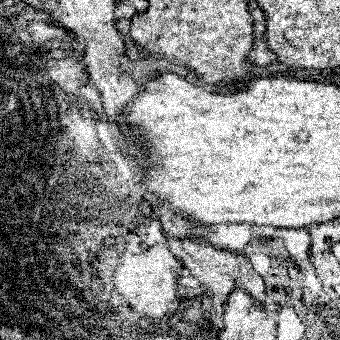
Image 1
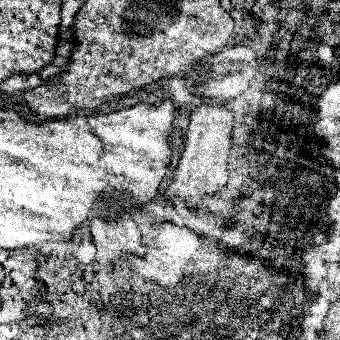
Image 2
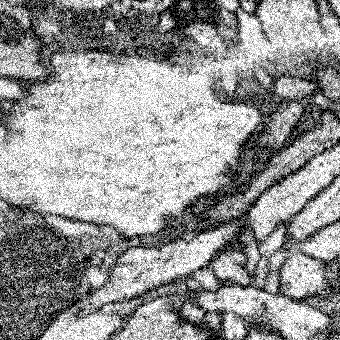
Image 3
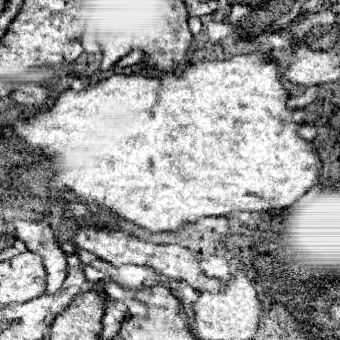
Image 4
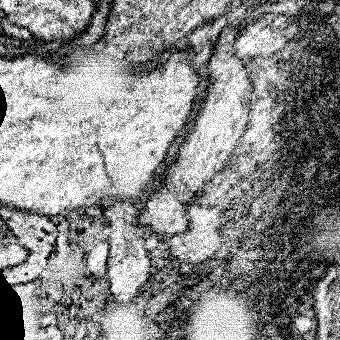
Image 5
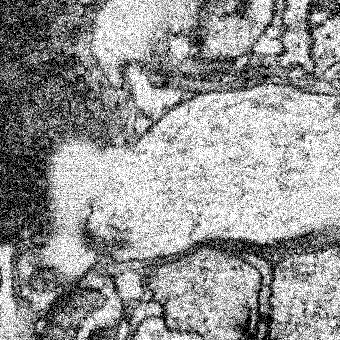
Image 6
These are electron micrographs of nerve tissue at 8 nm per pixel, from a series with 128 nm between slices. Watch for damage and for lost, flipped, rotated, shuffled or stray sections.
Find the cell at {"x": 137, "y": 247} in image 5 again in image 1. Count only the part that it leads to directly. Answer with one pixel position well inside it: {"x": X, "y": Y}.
{"x": 248, "y": 336}

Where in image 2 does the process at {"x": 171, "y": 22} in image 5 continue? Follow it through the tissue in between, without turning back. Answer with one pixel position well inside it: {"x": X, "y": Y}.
{"x": 127, "y": 42}

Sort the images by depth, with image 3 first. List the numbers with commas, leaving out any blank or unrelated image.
3, 4, 6, 1, 5, 2

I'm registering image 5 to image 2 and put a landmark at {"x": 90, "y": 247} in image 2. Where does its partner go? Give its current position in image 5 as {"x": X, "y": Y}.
{"x": 97, "y": 209}

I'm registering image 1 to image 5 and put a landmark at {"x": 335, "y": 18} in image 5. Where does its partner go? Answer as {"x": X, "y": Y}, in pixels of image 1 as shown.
{"x": 26, "y": 55}

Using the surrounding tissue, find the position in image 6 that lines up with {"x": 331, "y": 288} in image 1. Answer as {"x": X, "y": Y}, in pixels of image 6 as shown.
{"x": 331, "y": 38}

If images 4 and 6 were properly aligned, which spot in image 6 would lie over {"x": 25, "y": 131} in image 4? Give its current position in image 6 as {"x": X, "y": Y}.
{"x": 320, "y": 175}

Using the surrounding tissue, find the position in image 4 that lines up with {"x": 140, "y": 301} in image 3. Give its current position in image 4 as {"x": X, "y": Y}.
{"x": 192, "y": 299}

